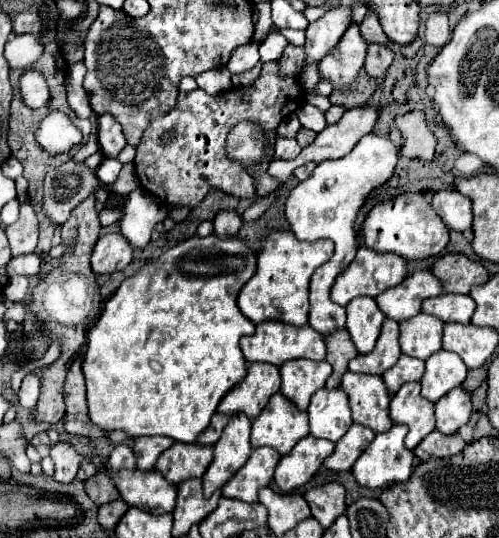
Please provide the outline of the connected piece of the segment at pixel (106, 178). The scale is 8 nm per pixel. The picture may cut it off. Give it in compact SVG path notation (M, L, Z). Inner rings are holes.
M103 158L101 166L97 168L97 178L103 182L103 184L111 184L117 180L117 174L121 170L121 162L115 160L115 158Z

